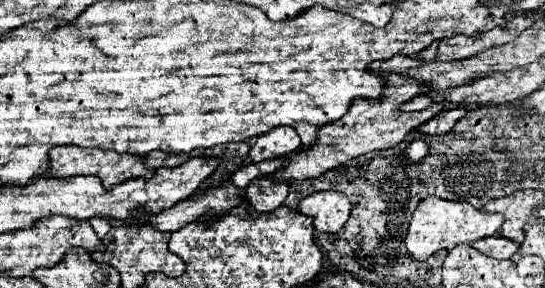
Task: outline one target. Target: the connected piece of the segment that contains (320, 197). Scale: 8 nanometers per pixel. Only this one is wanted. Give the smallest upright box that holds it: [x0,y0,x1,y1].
[298,191,350,233]

